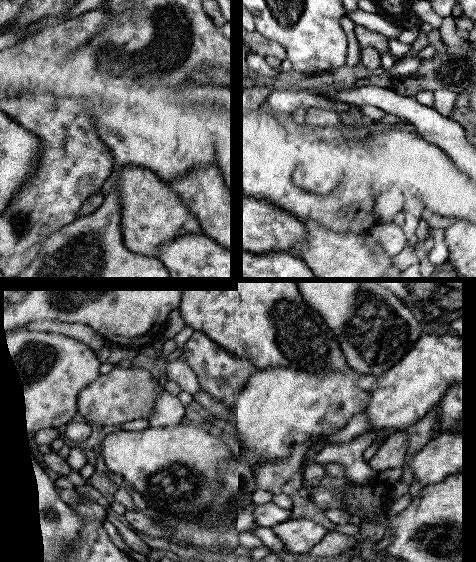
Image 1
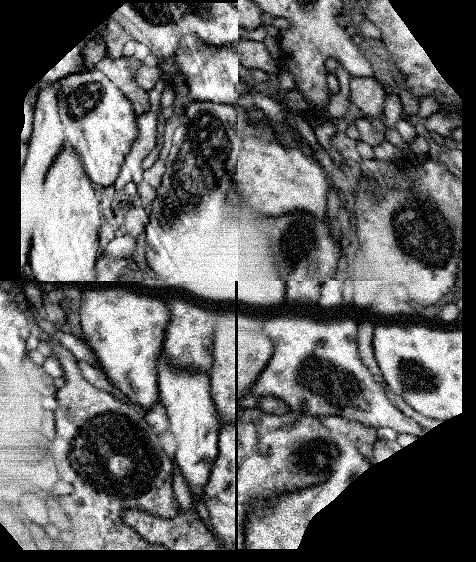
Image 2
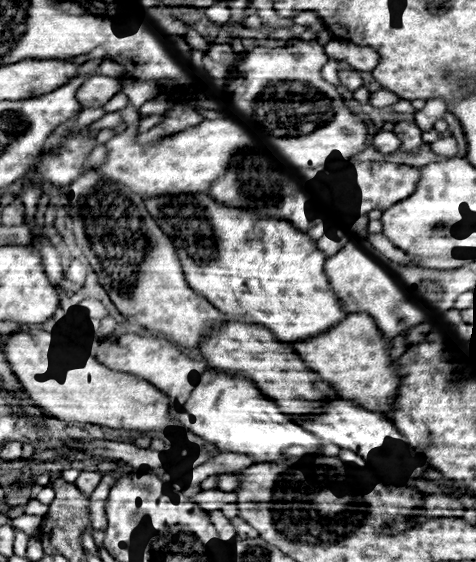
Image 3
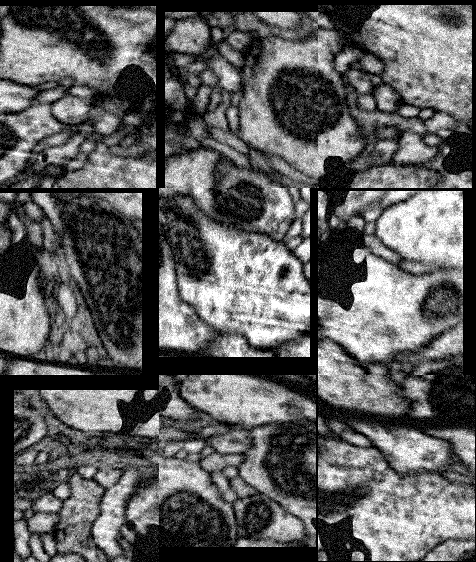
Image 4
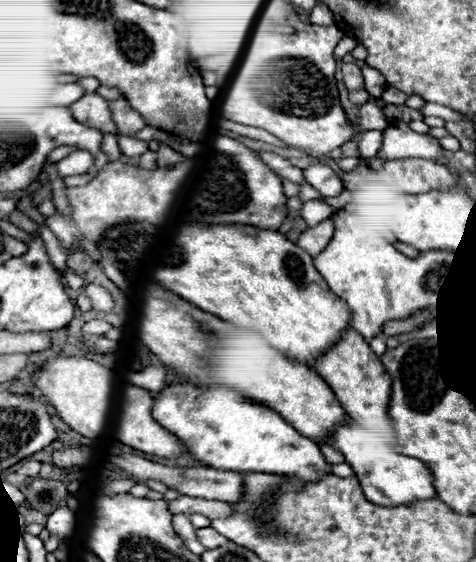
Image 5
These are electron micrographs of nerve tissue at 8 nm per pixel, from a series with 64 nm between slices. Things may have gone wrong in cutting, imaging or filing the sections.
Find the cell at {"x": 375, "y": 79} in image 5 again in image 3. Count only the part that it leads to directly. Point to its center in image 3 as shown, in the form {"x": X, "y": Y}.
{"x": 381, "y": 99}

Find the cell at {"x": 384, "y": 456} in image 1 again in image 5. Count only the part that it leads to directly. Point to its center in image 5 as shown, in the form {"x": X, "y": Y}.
{"x": 92, "y": 110}

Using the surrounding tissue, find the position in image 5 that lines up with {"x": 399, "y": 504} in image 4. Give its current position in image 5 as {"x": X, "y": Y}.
{"x": 374, "y": 533}

